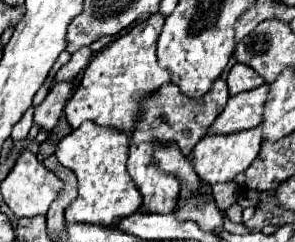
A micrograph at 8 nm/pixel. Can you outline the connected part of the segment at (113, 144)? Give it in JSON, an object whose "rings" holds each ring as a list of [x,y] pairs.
{"rings":[[[83,122],[77,130],[67,134],[55,152],[61,166],[75,172],[79,180],[79,196],[65,210],[67,222],[85,222],[109,226],[129,214],[137,212],[141,206],[141,194],[127,174],[127,156],[129,156],[129,138],[123,132],[101,128],[93,122]]]}

